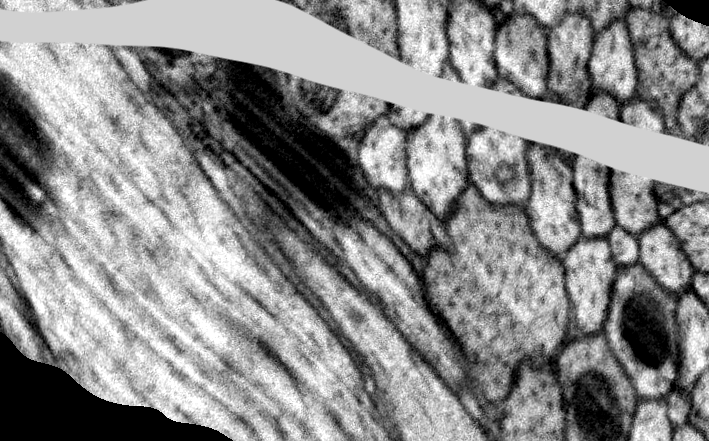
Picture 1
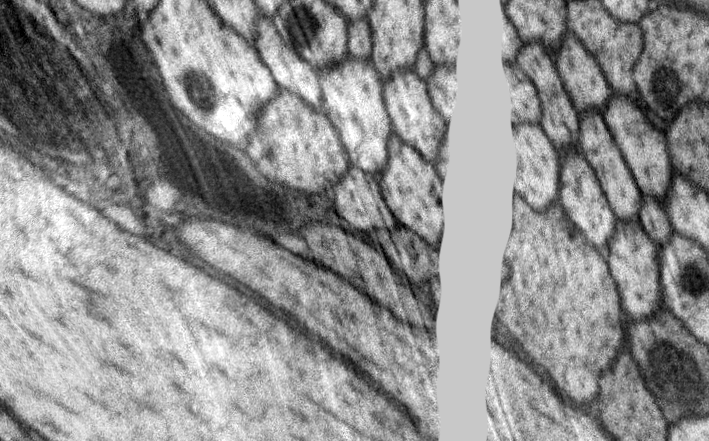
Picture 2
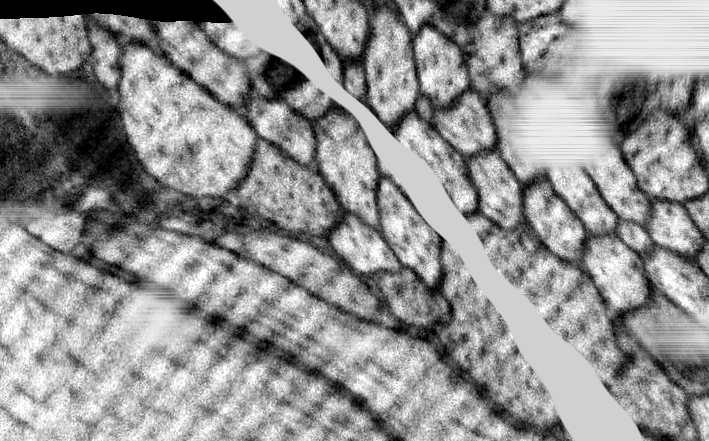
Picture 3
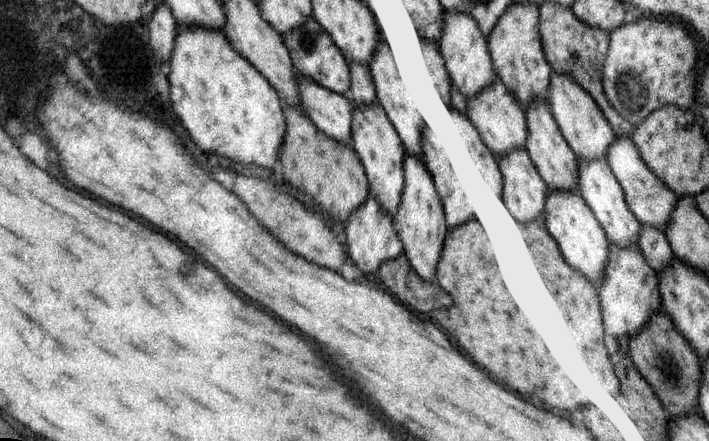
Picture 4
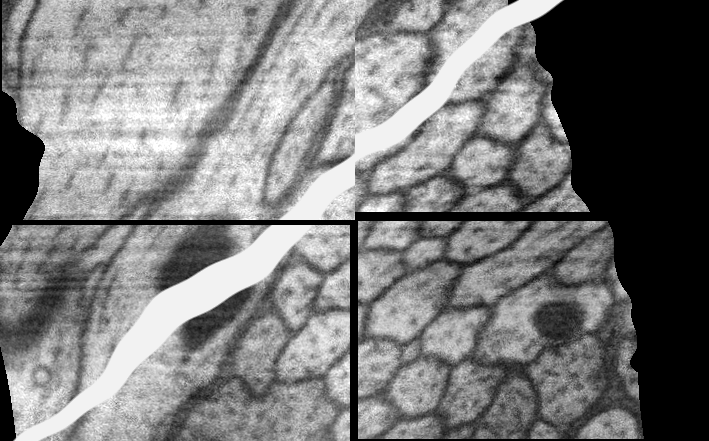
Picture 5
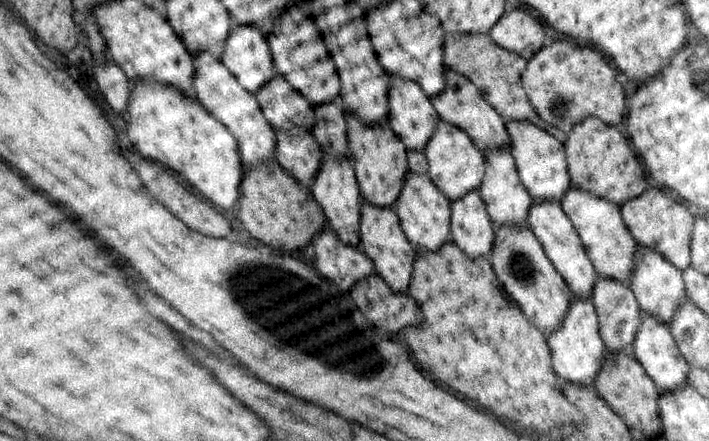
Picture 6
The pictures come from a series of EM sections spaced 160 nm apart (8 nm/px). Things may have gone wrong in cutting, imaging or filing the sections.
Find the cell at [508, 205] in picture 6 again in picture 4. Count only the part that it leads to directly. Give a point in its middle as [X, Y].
[554, 159]

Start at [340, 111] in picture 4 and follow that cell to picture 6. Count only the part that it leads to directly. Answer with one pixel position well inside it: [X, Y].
[297, 150]

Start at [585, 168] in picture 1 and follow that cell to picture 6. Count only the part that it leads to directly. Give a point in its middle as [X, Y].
[555, 230]

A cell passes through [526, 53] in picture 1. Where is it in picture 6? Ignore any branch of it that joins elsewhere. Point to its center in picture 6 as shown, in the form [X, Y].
[456, 167]

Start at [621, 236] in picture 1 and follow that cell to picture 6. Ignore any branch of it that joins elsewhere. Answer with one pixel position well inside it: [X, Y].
[619, 314]

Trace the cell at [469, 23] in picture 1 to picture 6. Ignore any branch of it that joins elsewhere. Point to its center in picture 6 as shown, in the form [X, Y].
[425, 214]

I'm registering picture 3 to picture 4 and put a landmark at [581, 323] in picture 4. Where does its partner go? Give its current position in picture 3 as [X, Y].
[588, 336]

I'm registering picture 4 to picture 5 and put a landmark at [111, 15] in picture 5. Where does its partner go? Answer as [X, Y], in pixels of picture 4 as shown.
[98, 370]

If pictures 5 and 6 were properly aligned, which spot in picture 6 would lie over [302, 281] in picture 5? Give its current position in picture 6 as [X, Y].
[325, 236]

